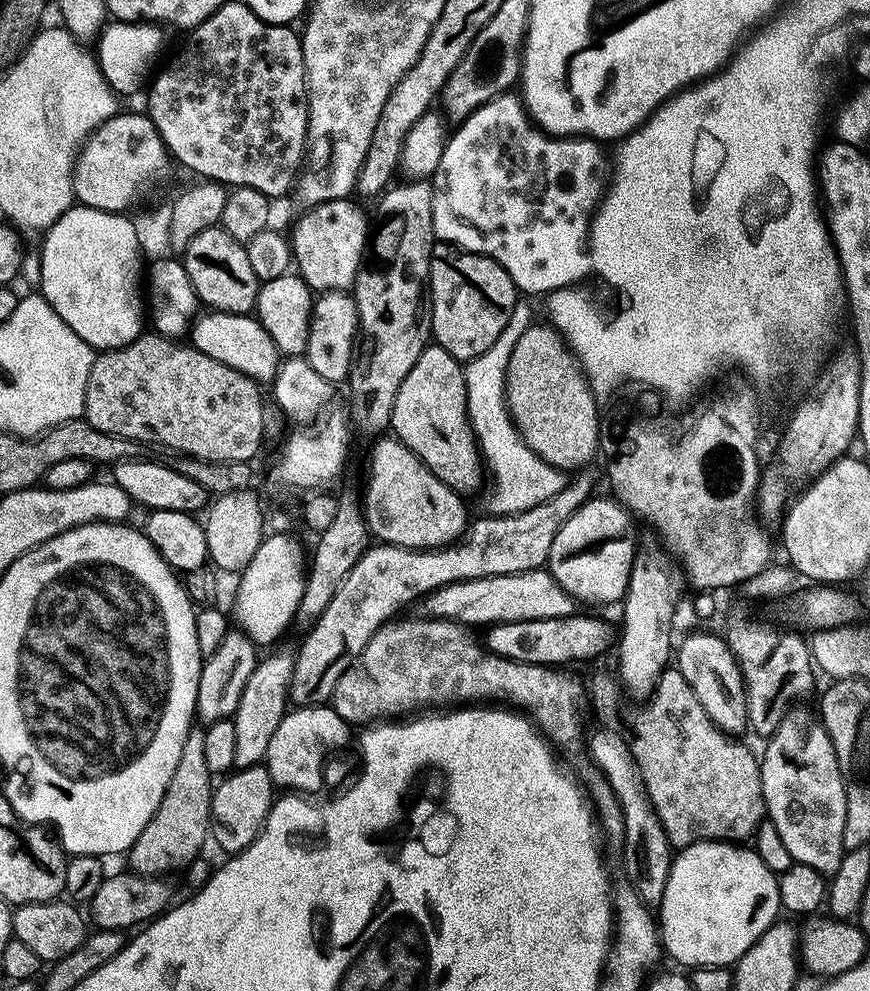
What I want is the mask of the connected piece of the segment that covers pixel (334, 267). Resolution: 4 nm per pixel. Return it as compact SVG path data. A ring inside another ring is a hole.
M351 199L327 200L307 209L308 212L290 231L294 268L317 293L343 292L351 289L360 273L370 240L370 220Z

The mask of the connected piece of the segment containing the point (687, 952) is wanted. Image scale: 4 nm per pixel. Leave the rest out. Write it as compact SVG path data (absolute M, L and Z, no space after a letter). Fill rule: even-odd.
M703 840L675 853L669 881L658 911L658 927L662 948L680 964L692 968L722 968L735 965L750 946L771 924L777 923L781 915L780 895L776 885L778 876L762 862L762 858L751 847L736 842Z

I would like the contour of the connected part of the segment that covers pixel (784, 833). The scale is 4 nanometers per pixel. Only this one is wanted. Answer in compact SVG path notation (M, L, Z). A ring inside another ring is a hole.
M813 722L809 728L802 724L786 728L767 741L768 749L759 757L766 816L795 863L831 878L846 851L846 790L842 770L838 770L838 760L823 724Z

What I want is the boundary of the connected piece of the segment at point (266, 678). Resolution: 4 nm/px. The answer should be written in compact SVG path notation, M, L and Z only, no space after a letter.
M291 655L272 656L269 660L261 659L256 665L254 674L250 674L250 682L246 682L246 690L242 690L236 715L231 717L236 740L234 765L237 769L257 767L267 757L270 734L278 730L278 722L282 722L290 702L288 686L292 680L293 663Z

